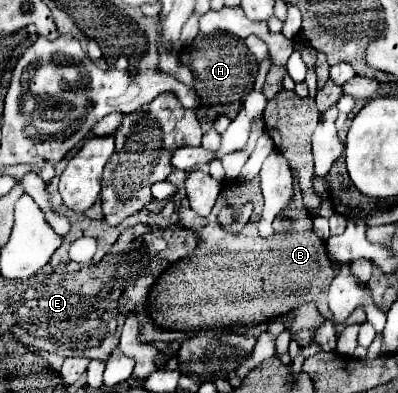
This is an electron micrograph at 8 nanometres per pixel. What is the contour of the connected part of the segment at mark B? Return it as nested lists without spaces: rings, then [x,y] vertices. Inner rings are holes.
[[[259,175],[247,183],[225,185],[207,218],[197,216],[191,210],[187,198],[181,200],[179,224],[183,228],[191,228],[197,234],[199,244],[195,254],[175,262],[151,288],[145,308],[155,326],[173,332],[252,326],[287,314],[305,302],[317,302],[319,312],[331,320],[327,290],[335,274],[325,252],[325,242],[313,234],[313,218],[304,207],[301,188],[295,175],[293,187],[293,202],[285,210],[285,215],[292,218],[293,226],[286,233],[280,230],[269,239],[261,238],[258,232],[264,204]],[[249,202],[253,205],[253,214],[241,232],[229,234],[217,224],[217,214],[222,208]]]

